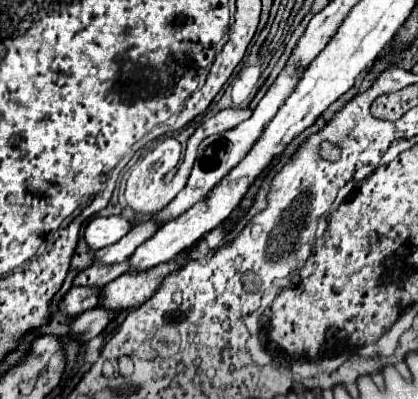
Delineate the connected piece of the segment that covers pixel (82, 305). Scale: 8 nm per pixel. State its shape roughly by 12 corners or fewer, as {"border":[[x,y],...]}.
{"border":[[72,287],[60,309],[76,317],[98,307],[102,287]]}

